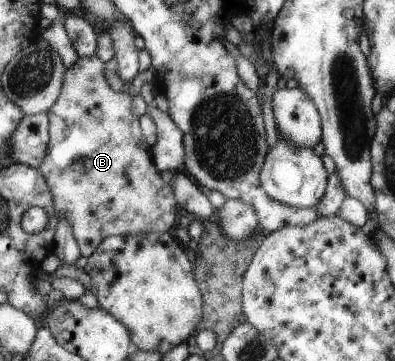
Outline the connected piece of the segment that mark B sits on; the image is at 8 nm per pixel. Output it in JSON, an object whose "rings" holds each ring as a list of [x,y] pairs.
{"rings":[[[95,54],[89,57],[78,57],[70,66],[64,69],[58,98],[54,101],[51,108],[46,111],[48,115],[49,141],[47,142],[43,161],[37,167],[51,192],[57,220],[63,218],[68,221],[78,245],[79,254],[86,258],[110,235],[135,235],[147,232],[169,232],[174,234],[174,229],[180,228],[179,224],[182,224],[182,216],[184,214],[184,210],[181,207],[182,203],[173,195],[173,189],[160,178],[160,171],[156,168],[153,161],[153,148],[146,144],[146,140],[142,136],[138,112],[134,112],[134,96],[129,96],[128,93],[121,91],[114,92],[105,80],[104,70],[104,63]]]}

